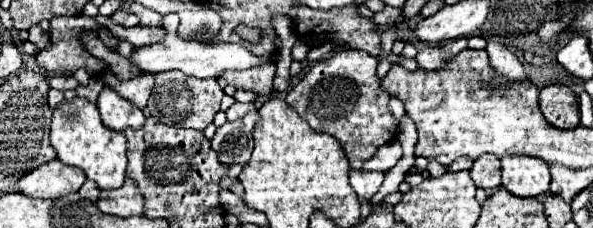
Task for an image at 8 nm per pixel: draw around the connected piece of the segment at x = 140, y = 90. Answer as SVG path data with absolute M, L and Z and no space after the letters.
M110 70L104 72L104 82L106 84L112 84L112 88L124 96L126 100L130 100L134 106L138 108L144 108L148 98L150 98L150 92L152 92L152 86L154 86L154 74L138 74L130 80L120 80L118 76L114 76Z

